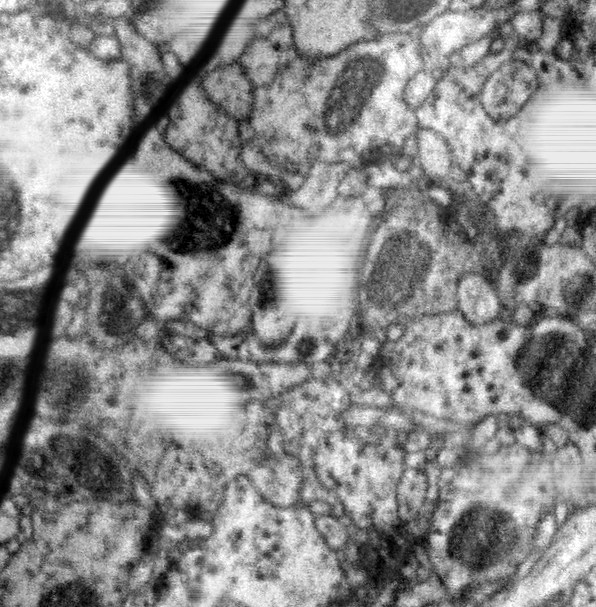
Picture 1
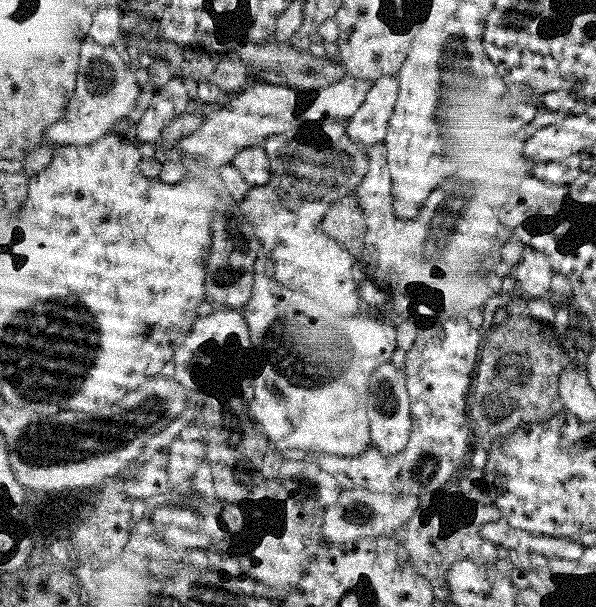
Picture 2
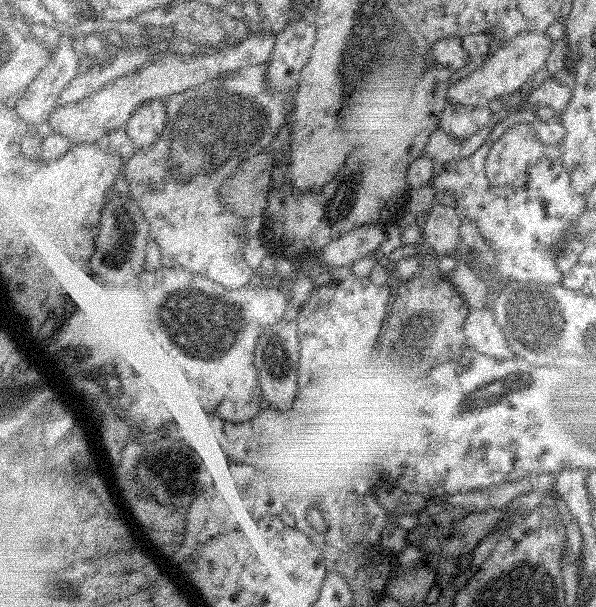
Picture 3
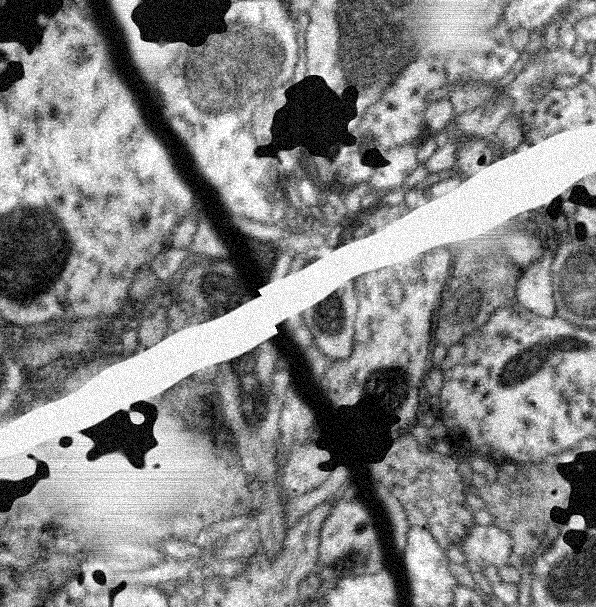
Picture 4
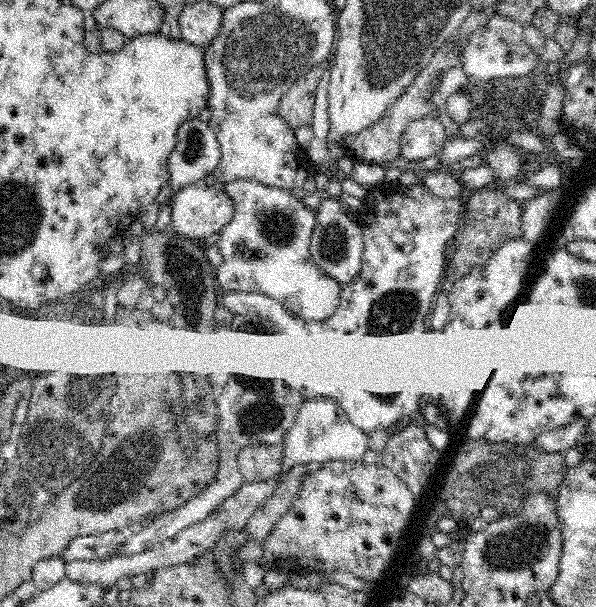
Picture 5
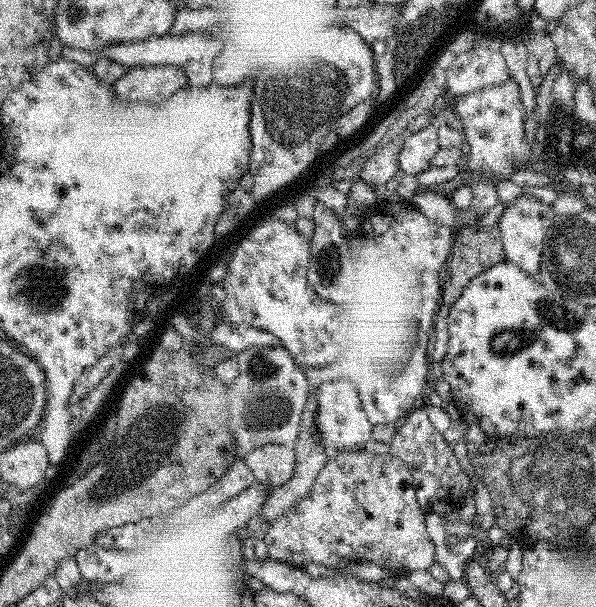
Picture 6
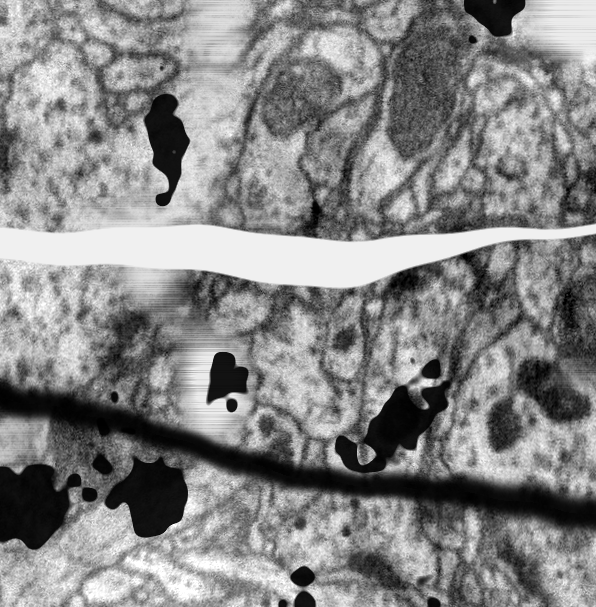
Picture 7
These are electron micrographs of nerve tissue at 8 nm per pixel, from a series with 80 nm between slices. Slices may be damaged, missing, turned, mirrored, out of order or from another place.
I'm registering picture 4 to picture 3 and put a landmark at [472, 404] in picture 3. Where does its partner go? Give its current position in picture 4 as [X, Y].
[523, 366]

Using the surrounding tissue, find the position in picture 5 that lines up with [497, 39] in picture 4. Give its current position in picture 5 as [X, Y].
[526, 26]

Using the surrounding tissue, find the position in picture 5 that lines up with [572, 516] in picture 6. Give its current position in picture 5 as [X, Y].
[519, 517]

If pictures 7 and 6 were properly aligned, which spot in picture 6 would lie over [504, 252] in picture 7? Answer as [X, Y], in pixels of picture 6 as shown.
[482, 201]

